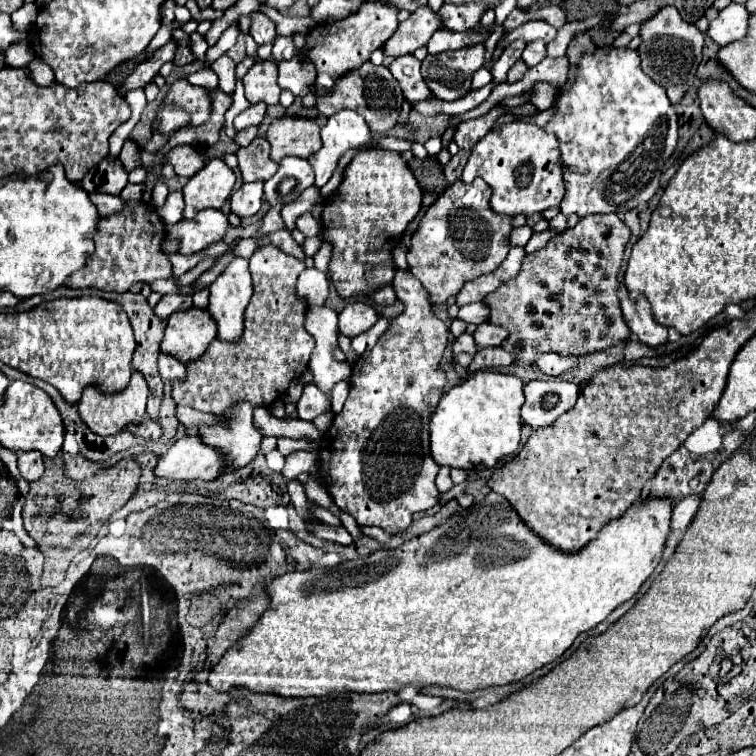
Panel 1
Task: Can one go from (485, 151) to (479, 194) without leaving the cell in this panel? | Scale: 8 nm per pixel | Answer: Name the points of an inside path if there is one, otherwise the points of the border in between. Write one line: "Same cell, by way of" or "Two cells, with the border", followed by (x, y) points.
Two cells, with the border (461, 179), (464, 183), (469, 183), (473, 182), (475, 178), (482, 178), (482, 181), (485, 181), (490, 186), (490, 209), (500, 217), (511, 218)

